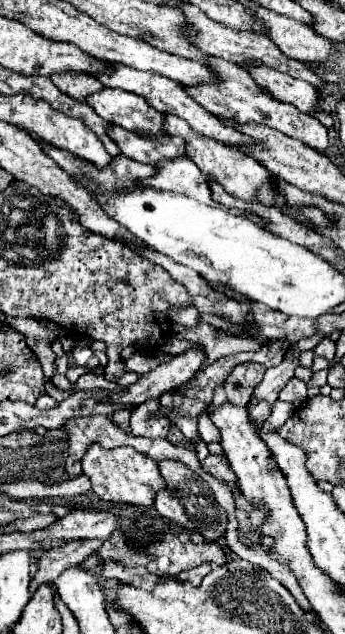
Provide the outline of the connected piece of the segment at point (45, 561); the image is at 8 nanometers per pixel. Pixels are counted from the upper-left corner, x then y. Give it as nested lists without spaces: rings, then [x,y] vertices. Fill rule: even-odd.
[[[78,539],[78,541],[66,541],[60,547],[48,549],[38,557],[38,571],[34,573],[34,579],[30,583],[30,595],[42,585],[52,583],[58,579],[58,575],[68,567],[82,563],[90,553],[94,553],[102,543],[98,539]]]

